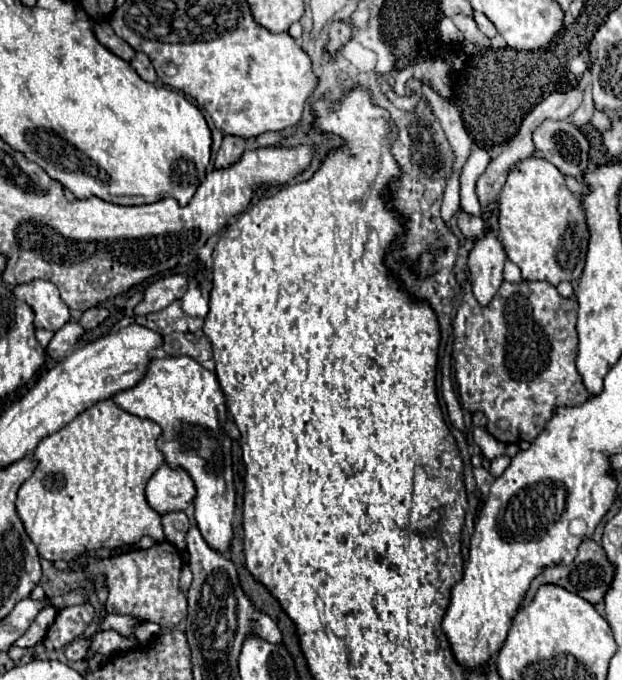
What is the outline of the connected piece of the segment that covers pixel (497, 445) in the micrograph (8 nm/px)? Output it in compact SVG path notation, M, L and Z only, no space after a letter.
M476 427L474 429L474 441L478 443L478 447L482 449L482 453L484 453L484 457L488 459L488 461L492 461L492 459L496 459L498 455L502 455L502 453L510 453L510 455L516 455L516 445L508 445L508 443L502 443L502 441L498 441L498 439L494 439L484 427Z

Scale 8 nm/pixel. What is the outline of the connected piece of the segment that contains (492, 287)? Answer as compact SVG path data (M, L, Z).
M492 215L486 221L486 231L480 239L474 241L474 249L468 257L468 269L470 269L470 281L474 297L480 305L488 305L490 299L496 295L498 287L502 285L502 269L506 261L504 245L498 237L496 227L496 215Z

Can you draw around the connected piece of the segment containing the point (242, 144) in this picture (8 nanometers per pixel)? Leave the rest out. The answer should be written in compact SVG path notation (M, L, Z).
M224 135L224 141L216 153L216 159L214 159L214 165L216 167L228 167L232 165L234 161L240 159L240 155L244 153L246 149L246 139L242 137L236 137L236 135Z

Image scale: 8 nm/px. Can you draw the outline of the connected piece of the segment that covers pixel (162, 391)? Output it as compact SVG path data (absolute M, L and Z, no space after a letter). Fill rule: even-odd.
M166 357L166 359L152 359L148 371L140 383L134 387L120 391L112 397L112 401L138 417L152 419L164 431L164 459L172 467L184 467L196 485L196 523L210 547L220 553L230 549L234 529L234 479L232 479L232 455L230 443L226 443L226 435L222 431L220 417L226 413L226 403L218 379L214 373L204 369L192 357ZM186 431L194 433L194 445L186 447L190 437ZM204 445L210 445L210 459L202 455ZM216 459L216 471L214 463Z

